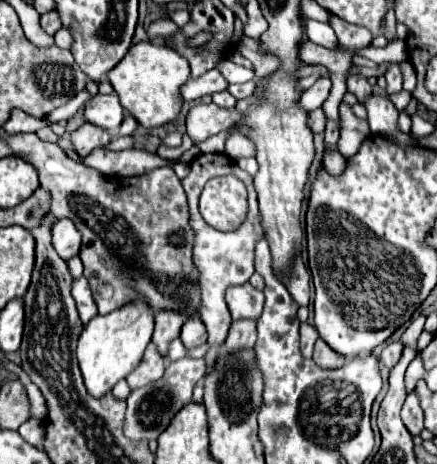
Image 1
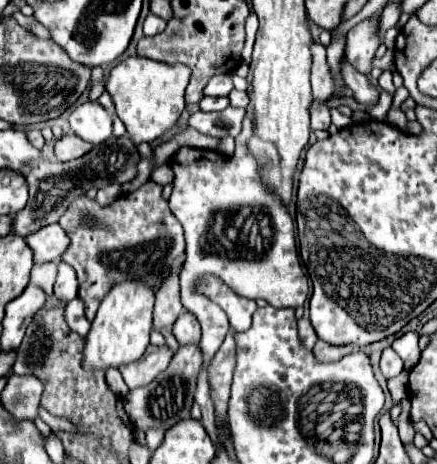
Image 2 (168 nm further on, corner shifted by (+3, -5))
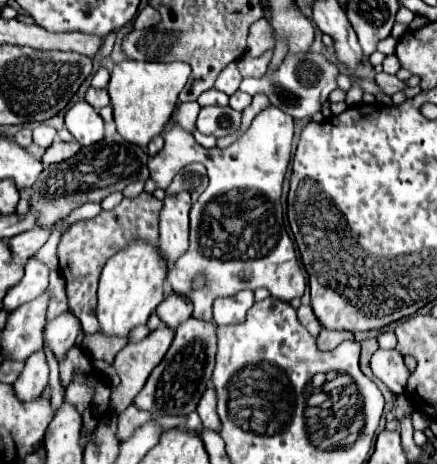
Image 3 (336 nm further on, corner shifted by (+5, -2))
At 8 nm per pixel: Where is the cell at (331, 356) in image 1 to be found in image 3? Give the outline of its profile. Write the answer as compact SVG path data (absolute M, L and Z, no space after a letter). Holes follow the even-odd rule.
M323 328L321 334L317 336L317 346L321 350L333 350L337 344L341 344L343 340L351 340L353 338L353 332L347 332L347 330L327 330Z

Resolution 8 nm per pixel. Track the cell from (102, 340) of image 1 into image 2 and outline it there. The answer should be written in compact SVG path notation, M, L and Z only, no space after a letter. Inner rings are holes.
M127 281L115 285L103 299L97 317L91 323L91 331L85 337L83 347L83 369L85 371L107 371L109 367L121 367L141 359L149 345L151 321L153 321L155 293L139 281Z

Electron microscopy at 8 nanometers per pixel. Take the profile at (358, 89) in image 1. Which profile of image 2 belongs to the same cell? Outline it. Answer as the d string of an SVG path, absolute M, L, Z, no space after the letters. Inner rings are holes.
M365 19L347 33L345 61L363 75L369 75L371 59L375 57L375 51L381 43L381 37L375 33L375 27L377 21Z

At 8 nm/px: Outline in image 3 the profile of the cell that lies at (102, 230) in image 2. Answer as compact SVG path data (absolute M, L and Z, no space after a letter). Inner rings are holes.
M143 192L137 198L129 200L123 198L123 202L113 208L111 212L101 212L99 216L91 220L81 220L73 224L59 242L59 270L67 284L67 296L69 296L69 308L79 318L85 334L97 334L99 320L95 316L97 310L97 282L101 276L101 268L105 262L119 252L131 238L143 238L145 242L157 246L159 236L159 212L161 212L161 200L155 196Z

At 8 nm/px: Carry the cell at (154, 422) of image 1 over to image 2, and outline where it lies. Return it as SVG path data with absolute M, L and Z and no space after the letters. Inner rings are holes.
M197 345L181 347L173 355L169 367L153 383L129 391L127 397L123 399L123 403L125 403L125 411L131 419L131 423L135 425L135 429L139 429L139 431L169 429L175 423L179 423L181 419L189 419L191 405L193 405L193 393L195 393L195 379L199 375L201 363L203 363L203 357L201 357L201 351Z

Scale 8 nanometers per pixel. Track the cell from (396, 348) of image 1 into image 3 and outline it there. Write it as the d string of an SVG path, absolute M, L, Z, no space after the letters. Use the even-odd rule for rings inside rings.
M377 350L371 358L371 370L393 394L405 392L409 372L407 372L407 368L403 364L403 356L399 352Z

